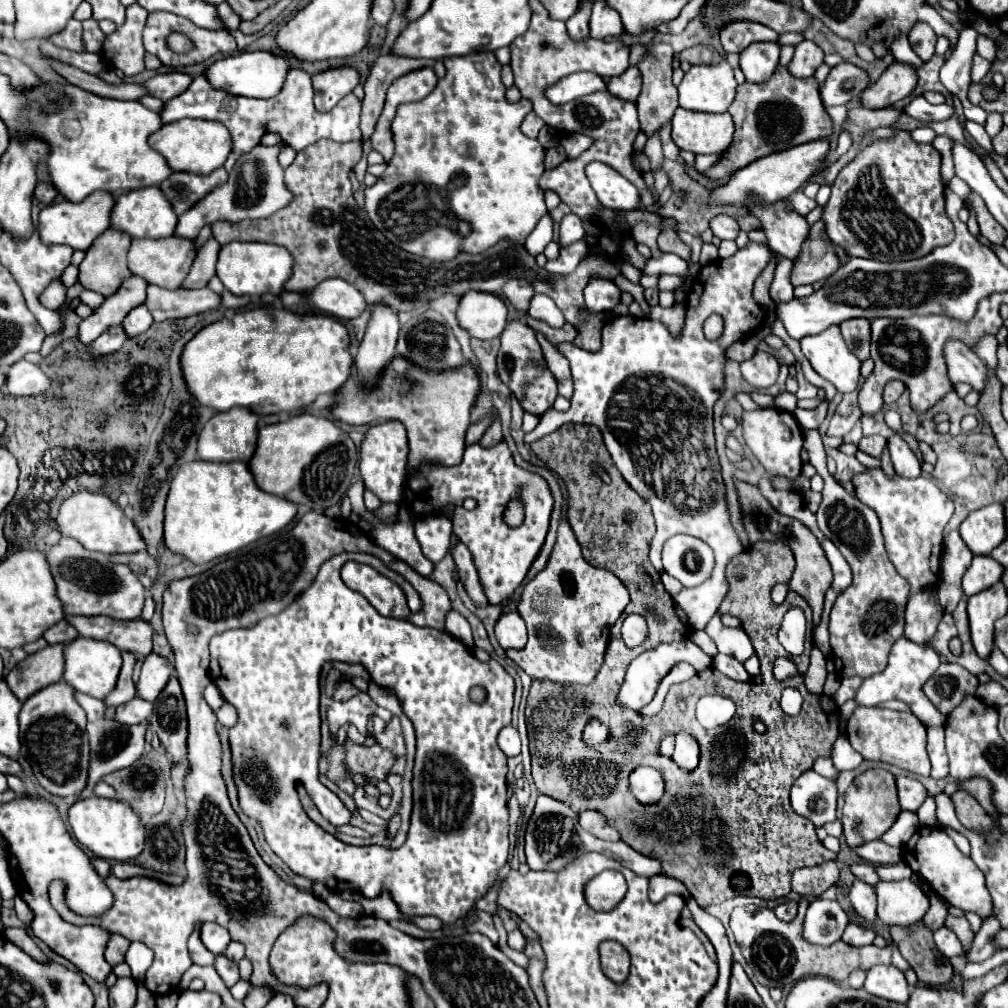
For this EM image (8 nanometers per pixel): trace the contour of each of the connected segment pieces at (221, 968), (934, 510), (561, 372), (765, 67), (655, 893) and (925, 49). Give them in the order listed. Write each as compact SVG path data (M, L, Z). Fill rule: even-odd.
M224 953L216 957L214 967L216 967L218 975L222 977L222 981L226 983L226 987L228 987L228 989L230 989L230 987L240 979L240 975L238 975L238 965L236 965L234 961L230 961Z
M880 467L856 473L852 485L856 489L856 499L876 511L882 523L888 557L896 571L910 583L910 593L936 587L936 579L940 577L944 525L954 513L952 499L924 475L916 479L904 479L900 475L888 477Z
M536 333L536 339L538 339L540 347L542 347L546 365L548 365L548 369L552 371L552 375L554 375L554 379L558 383L558 393L562 397L570 399L574 387L572 387L572 375L570 375L570 363L568 363L568 359L542 333Z
M772 41L752 43L740 53L740 69L750 83L766 81L778 67L780 45Z
M656 875L650 879L650 889L648 889L648 897L652 903L660 903L666 895L670 893L676 893L676 895L682 895L684 899L690 897L688 889L684 887L684 883L680 883L678 879L674 877L668 877L668 875Z
M914 23L912 29L908 31L908 41L914 53L922 61L930 61L934 55L934 45L936 45L936 33L928 27L928 23Z

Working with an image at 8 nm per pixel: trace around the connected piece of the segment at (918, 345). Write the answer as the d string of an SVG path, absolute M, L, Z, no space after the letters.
M990 295L980 301L976 315L968 323L948 319L948 315L918 315L908 319L872 319L872 361L874 371L864 381L860 389L858 403L862 413L876 413L882 409L882 389L892 379L906 379L906 371L918 371L918 377L924 377L924 413L932 409L946 393L952 391L954 383L946 371L944 345L950 339L962 341L966 347L974 347L984 335L994 335L1002 327L1000 305L1004 303L1002 295Z

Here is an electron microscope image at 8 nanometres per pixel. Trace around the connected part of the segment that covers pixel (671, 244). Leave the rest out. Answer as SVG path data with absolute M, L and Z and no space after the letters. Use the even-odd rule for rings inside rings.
M666 229L666 231L660 233L660 237L658 237L658 249L662 253L674 253L674 255L682 257L684 261L688 261L690 259L690 253L692 253L690 247L684 245L680 241L680 237L676 235L676 231L672 231L672 229Z

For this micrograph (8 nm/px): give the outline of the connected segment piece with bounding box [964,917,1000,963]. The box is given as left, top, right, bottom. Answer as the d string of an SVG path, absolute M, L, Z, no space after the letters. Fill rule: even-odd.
M996 917L986 919L986 921L982 923L980 931L978 931L976 937L974 937L972 949L968 949L968 953L964 955L964 961L966 961L966 963L978 963L978 961L988 959L988 955L992 955L992 953L996 951L990 939L992 939L994 931L998 931L998 929L1000 929L1000 923L998 923Z

